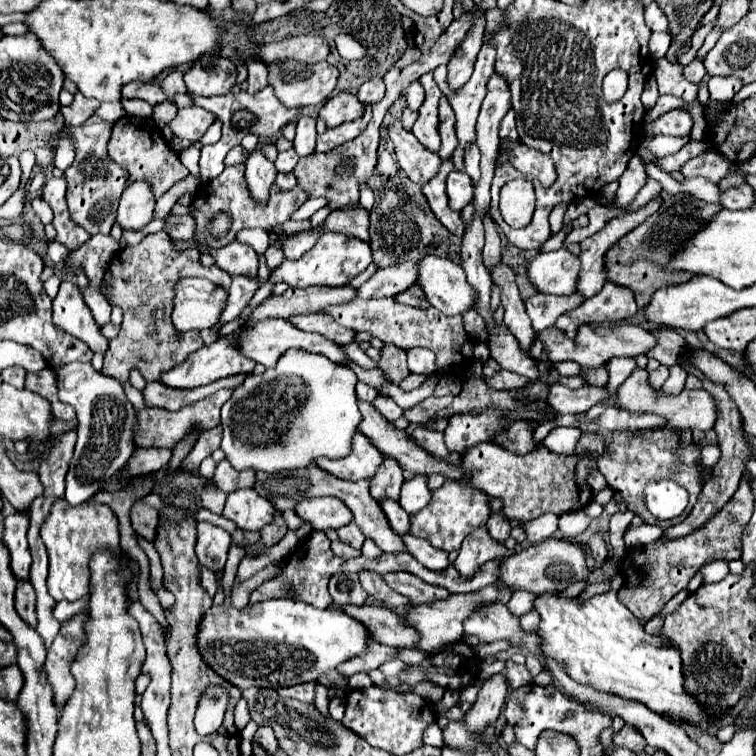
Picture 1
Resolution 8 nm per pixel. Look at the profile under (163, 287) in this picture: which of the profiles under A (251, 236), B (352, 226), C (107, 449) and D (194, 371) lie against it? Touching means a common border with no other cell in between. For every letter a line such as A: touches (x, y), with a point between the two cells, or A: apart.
A: apart
B: apart
C: touches (111, 377)
D: touches (180, 363)

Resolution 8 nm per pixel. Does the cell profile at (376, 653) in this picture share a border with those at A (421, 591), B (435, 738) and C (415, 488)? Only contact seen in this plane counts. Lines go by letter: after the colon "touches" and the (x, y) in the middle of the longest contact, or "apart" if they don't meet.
A: apart
B: apart
C: apart

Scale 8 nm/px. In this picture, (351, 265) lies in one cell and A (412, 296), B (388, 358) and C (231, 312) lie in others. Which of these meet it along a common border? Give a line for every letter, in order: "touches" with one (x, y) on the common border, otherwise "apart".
A: apart
B: apart
C: touches (244, 307)

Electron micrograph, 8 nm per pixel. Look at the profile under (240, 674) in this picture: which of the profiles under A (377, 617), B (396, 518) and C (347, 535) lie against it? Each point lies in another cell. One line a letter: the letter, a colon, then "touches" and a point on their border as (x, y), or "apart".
A: touches (352, 618)
B: apart
C: apart

